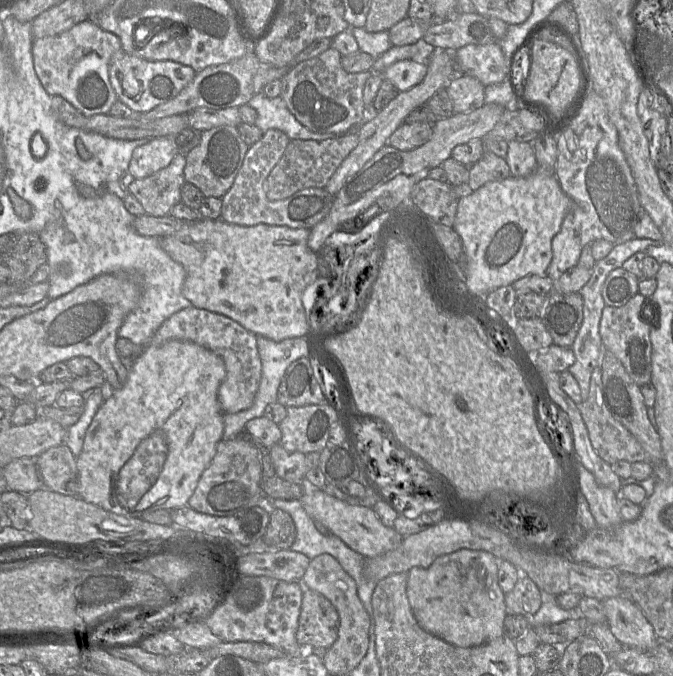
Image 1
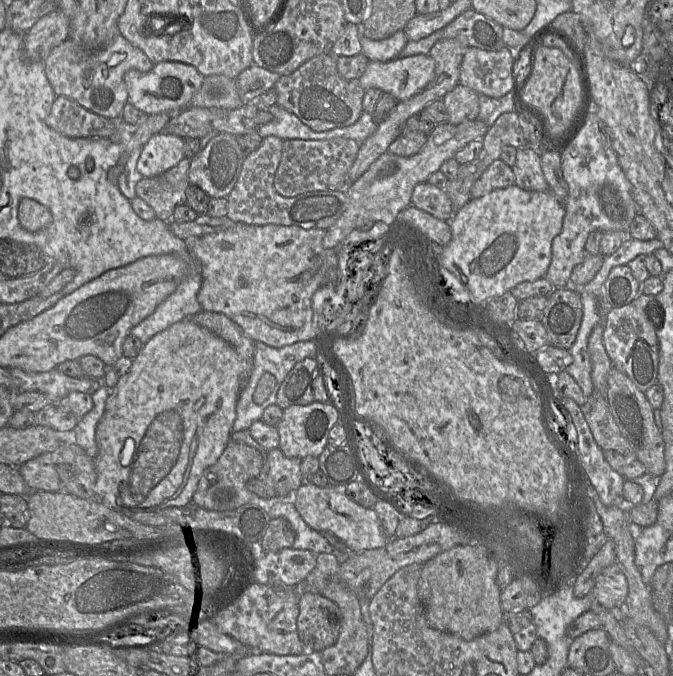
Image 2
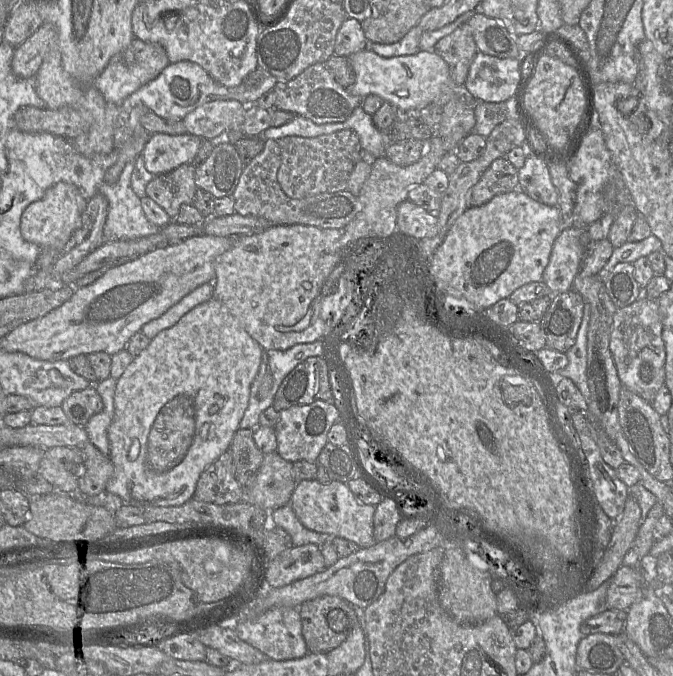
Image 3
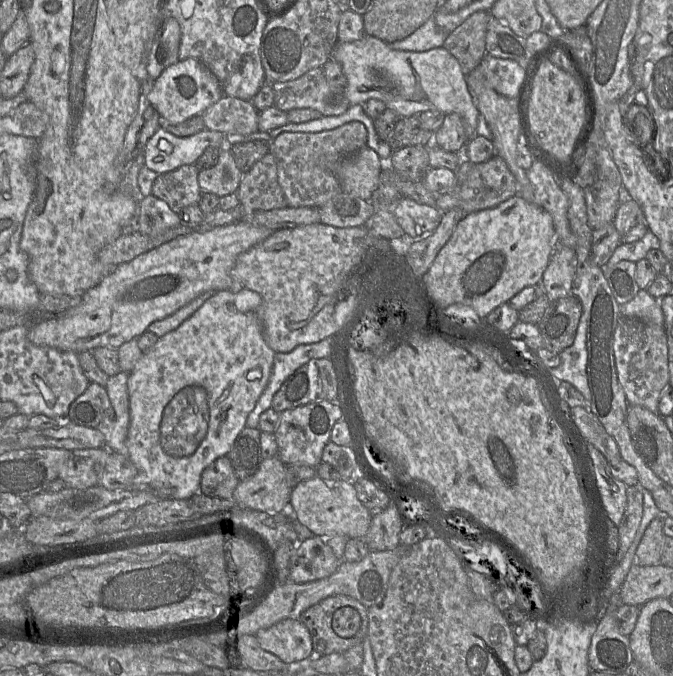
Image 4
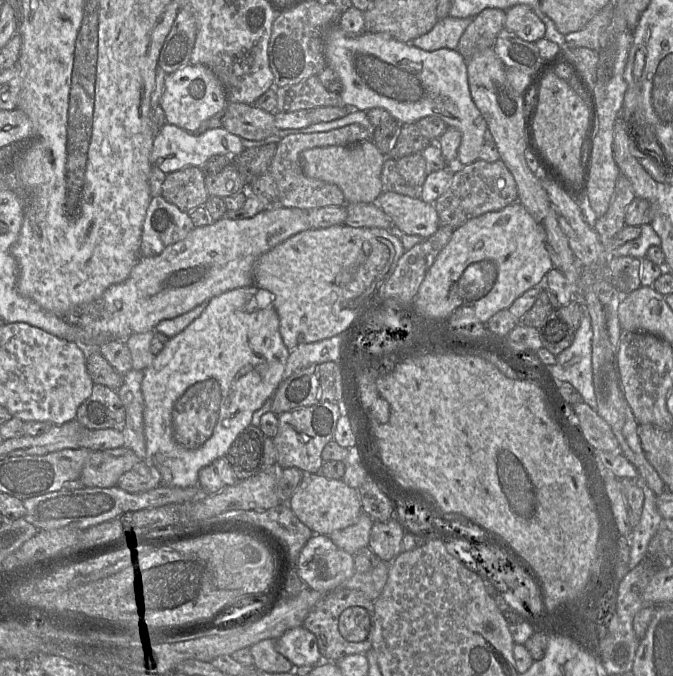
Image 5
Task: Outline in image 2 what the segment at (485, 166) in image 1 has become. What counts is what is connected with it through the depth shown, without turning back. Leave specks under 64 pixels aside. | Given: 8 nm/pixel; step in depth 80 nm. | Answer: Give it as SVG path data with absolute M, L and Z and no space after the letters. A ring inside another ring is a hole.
M501 159L495 160L475 181L471 188L471 198L480 198L493 190L507 188L515 184L512 167Z

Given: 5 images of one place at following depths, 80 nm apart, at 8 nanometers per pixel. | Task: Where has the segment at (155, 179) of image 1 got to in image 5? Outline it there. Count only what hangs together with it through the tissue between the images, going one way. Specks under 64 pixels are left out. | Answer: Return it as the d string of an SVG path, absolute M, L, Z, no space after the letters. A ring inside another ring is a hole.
M195 166L168 173L162 184L161 196L185 213L204 206L209 198L205 175Z

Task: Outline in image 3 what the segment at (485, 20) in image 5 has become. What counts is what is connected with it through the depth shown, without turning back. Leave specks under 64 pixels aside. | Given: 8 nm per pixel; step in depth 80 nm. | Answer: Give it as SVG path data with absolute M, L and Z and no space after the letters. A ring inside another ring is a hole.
M464 23L440 39L434 46L434 52L447 62L455 86L463 87L469 67L478 52L470 26Z

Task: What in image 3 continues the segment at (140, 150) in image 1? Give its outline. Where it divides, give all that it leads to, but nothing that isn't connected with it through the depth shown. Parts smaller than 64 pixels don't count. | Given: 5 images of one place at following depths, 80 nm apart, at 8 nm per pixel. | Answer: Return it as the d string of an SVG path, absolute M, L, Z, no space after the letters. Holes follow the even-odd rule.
M153 134L142 151L144 166L148 172L158 176L183 164L192 164L202 140L207 139L190 134Z

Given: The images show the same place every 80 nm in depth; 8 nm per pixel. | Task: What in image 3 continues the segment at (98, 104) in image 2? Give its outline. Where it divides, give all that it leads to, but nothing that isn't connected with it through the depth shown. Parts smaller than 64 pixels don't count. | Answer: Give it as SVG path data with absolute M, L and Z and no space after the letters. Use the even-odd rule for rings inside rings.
M134 38L125 51L109 61L93 84L108 103L121 106L139 88L154 80L169 64L167 53L162 45Z

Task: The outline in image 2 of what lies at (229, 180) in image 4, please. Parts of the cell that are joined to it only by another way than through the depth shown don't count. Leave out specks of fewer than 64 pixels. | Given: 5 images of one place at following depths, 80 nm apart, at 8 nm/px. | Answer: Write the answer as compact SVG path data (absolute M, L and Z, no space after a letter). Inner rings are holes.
M217 133L190 160L190 185L199 187L211 198L227 198L239 178L244 159L235 135Z

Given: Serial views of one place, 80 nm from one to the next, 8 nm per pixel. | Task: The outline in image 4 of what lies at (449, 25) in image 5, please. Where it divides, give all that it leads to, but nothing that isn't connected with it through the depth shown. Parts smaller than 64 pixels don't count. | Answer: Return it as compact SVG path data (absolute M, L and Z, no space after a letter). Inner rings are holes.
M432 17L405 39L388 43L388 45L394 50L414 52L428 51L430 49L443 47L447 36L447 33L438 28Z

